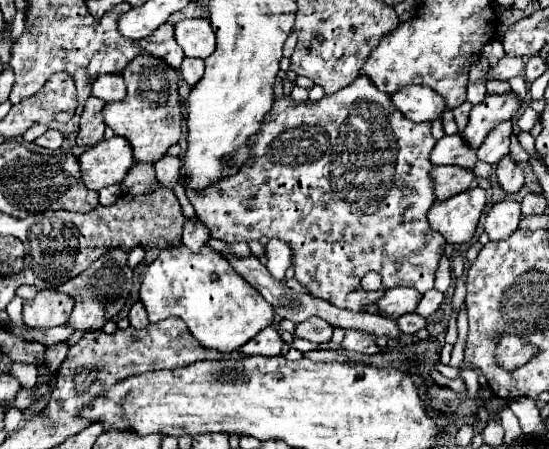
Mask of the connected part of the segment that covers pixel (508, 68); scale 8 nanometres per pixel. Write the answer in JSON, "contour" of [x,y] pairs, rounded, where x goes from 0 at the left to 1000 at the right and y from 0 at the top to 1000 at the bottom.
{"contour":[[[914,127],[907,136],[907,145],[896,154],[896,167],[889,167],[889,171],[922,180],[922,176],[933,176],[940,167],[951,167],[951,158],[954,158],[951,127]]]}

